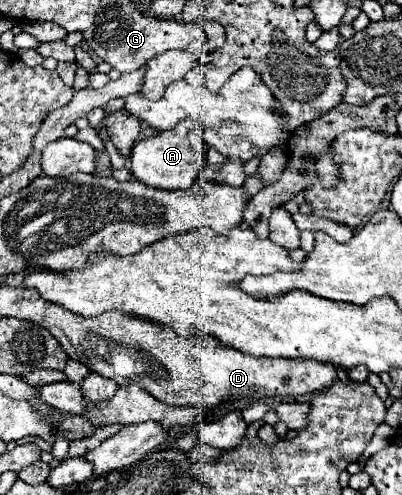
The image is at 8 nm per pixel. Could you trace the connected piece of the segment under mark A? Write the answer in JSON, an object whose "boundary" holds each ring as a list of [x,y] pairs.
{"boundary":[[[182,119],[174,129],[138,141],[130,153],[130,171],[136,181],[154,189],[164,189],[164,191],[188,189],[202,171],[202,167],[206,165],[206,151],[208,145],[202,139],[200,129],[196,127],[196,121]]]}

